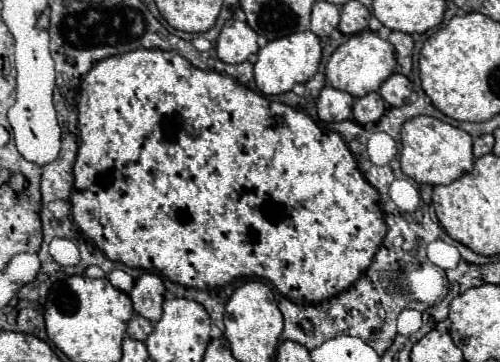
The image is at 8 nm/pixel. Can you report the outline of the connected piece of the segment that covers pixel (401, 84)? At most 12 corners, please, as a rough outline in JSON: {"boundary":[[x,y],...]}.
{"boundary":[[393,73],[379,89],[391,107],[409,99],[411,81]]}

